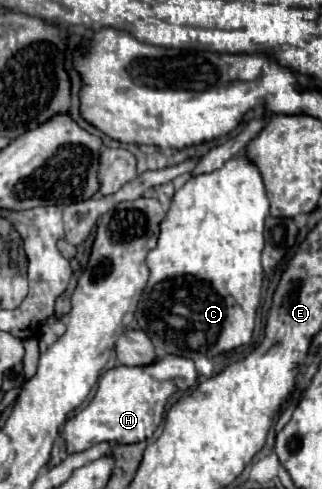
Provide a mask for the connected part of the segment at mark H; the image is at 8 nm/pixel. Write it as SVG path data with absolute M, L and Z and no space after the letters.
M168 354L156 358L148 366L114 366L98 382L94 398L84 410L78 410L64 426L64 440L68 452L84 452L100 442L134 444L152 438L162 422L168 398L176 390L186 390L196 384L196 366L190 358Z

